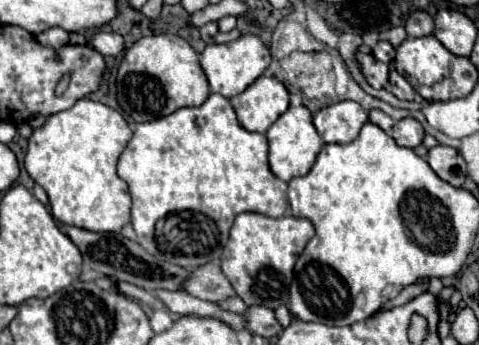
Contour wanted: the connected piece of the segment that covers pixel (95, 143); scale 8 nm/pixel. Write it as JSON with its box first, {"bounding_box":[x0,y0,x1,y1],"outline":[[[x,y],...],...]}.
{"bounding_box":[24,99,132,233],"outline":[[[92,99],[76,101],[74,107],[54,113],[52,117],[46,119],[46,123],[40,129],[34,129],[32,137],[28,139],[24,165],[30,177],[44,187],[56,221],[98,233],[118,233],[124,225],[130,223],[132,201],[128,195],[128,185],[116,173],[118,157],[122,155],[130,139],[132,139],[132,129],[128,127],[126,119],[116,109]]]}

